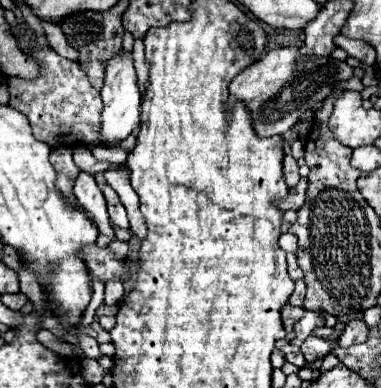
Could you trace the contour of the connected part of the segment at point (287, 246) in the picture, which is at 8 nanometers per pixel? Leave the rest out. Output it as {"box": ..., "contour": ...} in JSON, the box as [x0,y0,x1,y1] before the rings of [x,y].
{"box":[278,232,298,254],"contour":[[[290,232],[282,234],[278,244],[280,244],[280,248],[282,248],[282,250],[286,250],[286,252],[292,252],[292,254],[296,254],[296,250],[298,250],[298,238],[296,238],[294,234],[290,234]]]}

